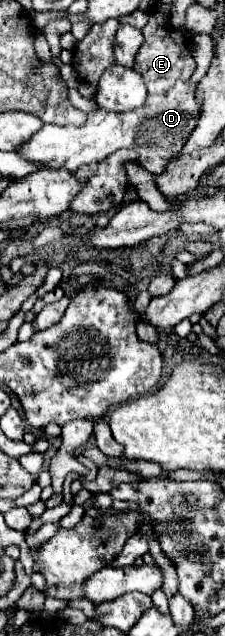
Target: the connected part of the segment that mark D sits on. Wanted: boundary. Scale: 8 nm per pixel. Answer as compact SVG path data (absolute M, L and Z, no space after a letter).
M178 81L174 89L164 95L148 95L146 105L134 113L106 113L94 109L88 113L88 121L82 127L58 127L44 125L30 141L20 145L16 151L28 161L40 163L42 167L58 169L64 167L74 173L78 167L92 161L102 161L118 149L134 149L142 159L142 167L152 175L164 173L166 165L182 153L194 129L194 117L198 115L198 103L194 101L194 83Z

